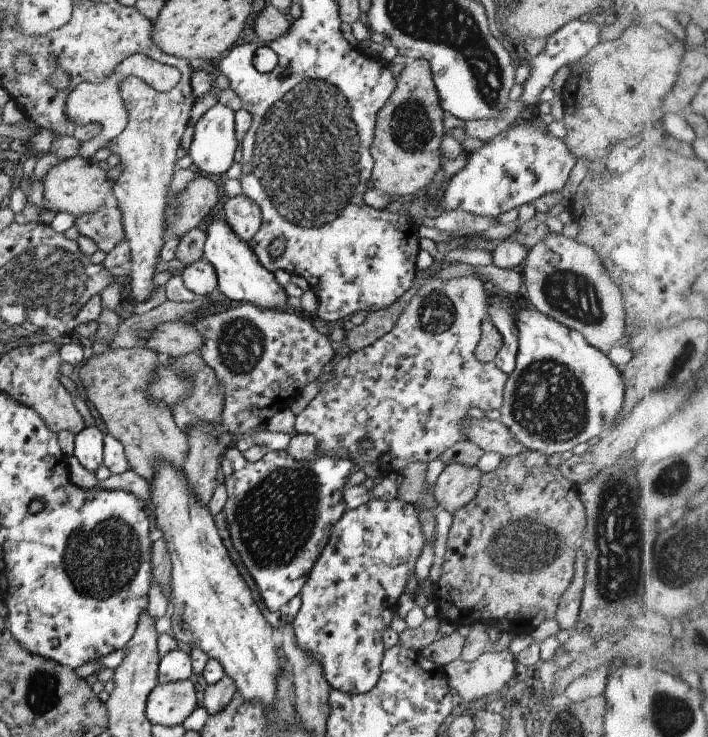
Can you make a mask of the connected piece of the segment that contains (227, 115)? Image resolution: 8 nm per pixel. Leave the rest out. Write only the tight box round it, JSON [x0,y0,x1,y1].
[188,103,240,176]

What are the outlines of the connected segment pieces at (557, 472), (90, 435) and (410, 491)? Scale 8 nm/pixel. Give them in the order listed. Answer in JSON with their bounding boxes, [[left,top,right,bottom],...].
[[433,449,587,635],[73,425,104,472],[398,462,438,513]]

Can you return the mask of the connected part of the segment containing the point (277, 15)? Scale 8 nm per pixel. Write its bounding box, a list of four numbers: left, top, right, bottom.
[254,1,292,42]

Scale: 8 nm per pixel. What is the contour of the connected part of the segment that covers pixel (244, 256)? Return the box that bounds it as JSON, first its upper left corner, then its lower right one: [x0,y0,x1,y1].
[203,219,292,311]

